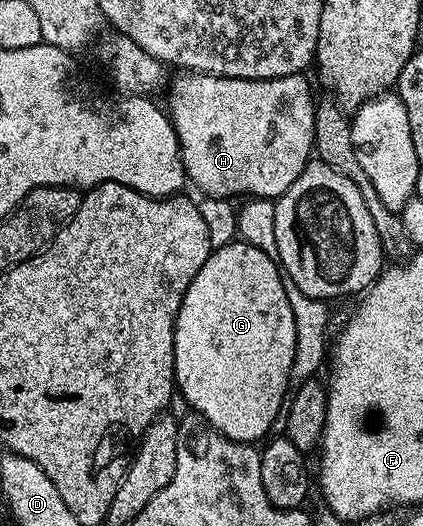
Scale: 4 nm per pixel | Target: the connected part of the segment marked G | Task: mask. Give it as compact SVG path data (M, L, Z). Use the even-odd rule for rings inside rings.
M236 238L227 245L216 247L212 251L211 257L205 262L205 266L201 266L201 270L197 270L197 278L193 278L181 304L178 318L175 320L175 386L178 395L180 397L183 395L184 402L191 407L188 409L192 413L202 416L215 431L229 437L230 440L239 440L243 444L255 444L270 433L273 422L280 419L285 408L285 401L289 396L294 348L297 346L297 328L294 326L293 310L289 298L286 297L283 285L284 277L276 257L263 253L257 246L248 244L245 239Z

